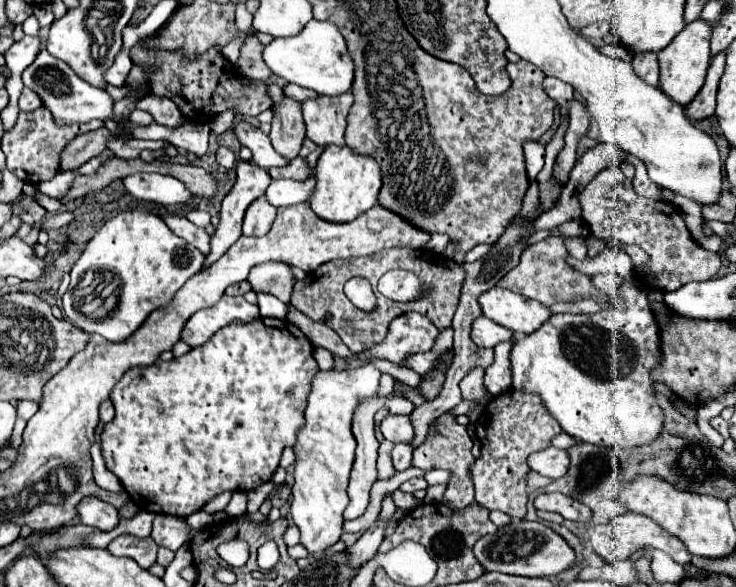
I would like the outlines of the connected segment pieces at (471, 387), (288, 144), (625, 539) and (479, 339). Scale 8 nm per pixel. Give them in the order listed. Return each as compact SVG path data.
M473 368L460 382L463 392L463 400L483 400L485 398L485 386L483 386L483 368Z
M283 98L279 106L273 106L273 112L275 118L271 122L271 132L269 132L271 144L287 162L291 162L293 158L297 158L305 138L301 104L291 98Z
M627 512L617 516L613 522L605 522L605 524L597 524L597 526L589 526L587 528L587 538L591 548L607 562L619 562L619 560L627 560L631 554L635 554L641 546L653 546L657 550L663 550L665 554L669 554L677 564L685 564L689 562L691 554L685 550L683 542L675 536L671 536L669 532L661 530L661 526L657 526L651 518L637 514L637 512Z
M479 316L479 318L473 320L471 340L481 348L493 348L495 344L499 344L503 340L511 340L511 338L513 338L511 330L495 324L487 316Z

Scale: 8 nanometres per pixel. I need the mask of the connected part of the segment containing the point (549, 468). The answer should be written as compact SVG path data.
M549 446L545 450L533 452L529 456L529 466L531 466L531 470L535 470L547 478L559 478L569 468L569 454L567 454L567 450Z

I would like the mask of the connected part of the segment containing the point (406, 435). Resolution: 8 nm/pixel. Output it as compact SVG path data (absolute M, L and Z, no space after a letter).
M389 414L380 424L380 430L391 442L409 442L413 440L413 426L409 416Z

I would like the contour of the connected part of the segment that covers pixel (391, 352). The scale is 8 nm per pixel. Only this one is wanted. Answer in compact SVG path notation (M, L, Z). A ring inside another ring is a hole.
M407 312L391 322L389 334L379 346L365 350L361 356L387 358L395 364L401 364L407 354L429 352L437 336L439 336L439 328L433 322L429 322L425 314Z

